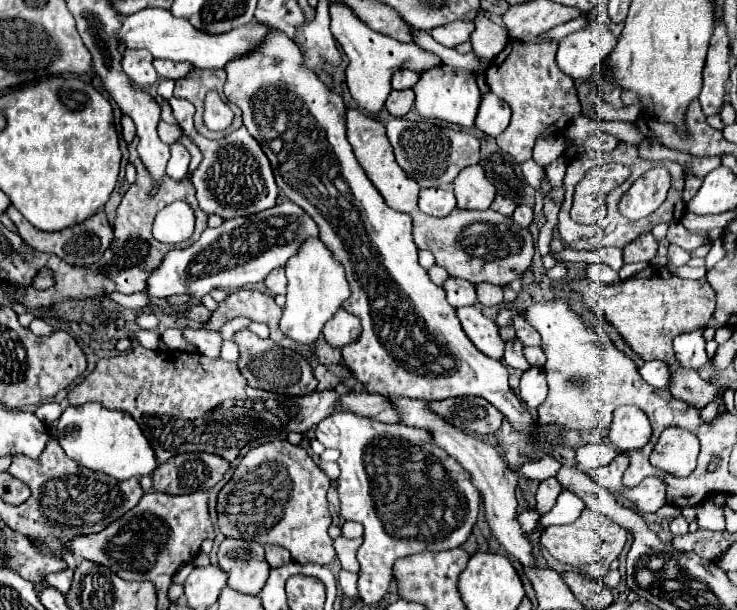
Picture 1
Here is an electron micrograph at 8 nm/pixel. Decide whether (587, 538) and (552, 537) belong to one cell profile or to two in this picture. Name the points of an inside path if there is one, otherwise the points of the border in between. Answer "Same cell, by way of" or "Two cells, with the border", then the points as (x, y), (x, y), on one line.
Same cell, by way of (585, 544)

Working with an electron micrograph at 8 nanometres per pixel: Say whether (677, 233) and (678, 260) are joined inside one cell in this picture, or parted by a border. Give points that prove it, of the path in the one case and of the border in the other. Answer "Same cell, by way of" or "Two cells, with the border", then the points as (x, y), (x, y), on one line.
Two cells, with the border (669, 244), (677, 244), (677, 246), (680, 246), (681, 248), (687, 250), (687, 252), (690, 252)

